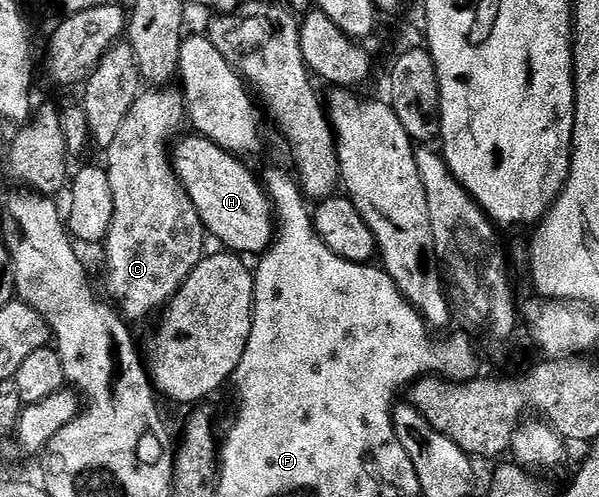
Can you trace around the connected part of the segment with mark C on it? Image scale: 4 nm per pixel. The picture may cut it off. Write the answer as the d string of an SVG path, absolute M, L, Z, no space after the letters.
M160 87L149 90L139 96L135 101L132 109L130 109L124 123L120 126L120 131L117 132L113 142L105 150L104 168L107 171L107 179L110 182L110 189L114 195L114 215L110 219L110 227L108 228L108 236L102 242L104 248L104 257L108 260L108 293L107 296L114 302L115 308L119 310L125 318L128 317L132 321L144 321L152 312L163 310L164 306L171 301L173 295L182 287L182 283L186 283L186 279L194 271L194 267L198 267L198 263L204 260L206 250L204 250L204 241L206 242L206 230L202 219L198 215L198 211L194 207L194 203L190 199L190 195L186 195L186 187L182 187L177 175L172 170L170 160L171 143L179 136L182 125L187 120L187 105L184 101L183 92L175 87Z

